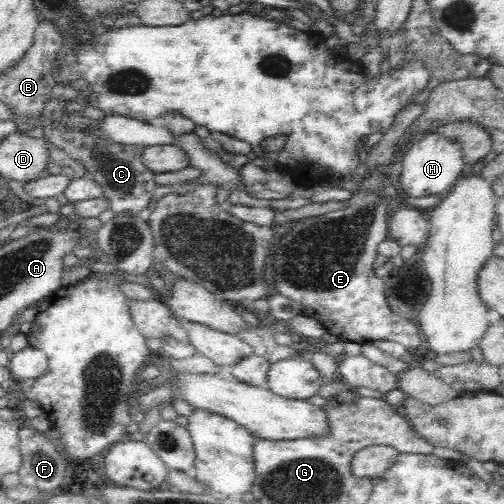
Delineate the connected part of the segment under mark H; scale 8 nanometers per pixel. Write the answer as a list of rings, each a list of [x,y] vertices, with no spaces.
[[[432,132],[423,136],[422,140],[419,140],[404,154],[398,181],[400,181],[402,191],[408,196],[414,198],[443,196],[456,182],[460,172],[467,168],[460,153],[460,143]]]

